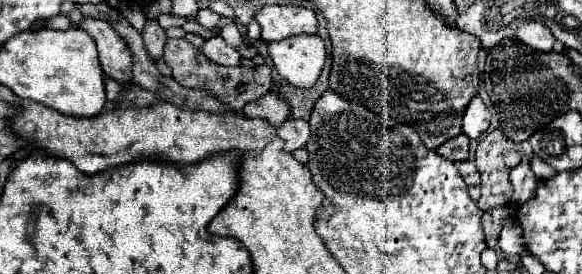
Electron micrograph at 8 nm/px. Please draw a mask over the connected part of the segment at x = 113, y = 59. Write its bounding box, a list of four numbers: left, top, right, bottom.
[76,18,132,82]

